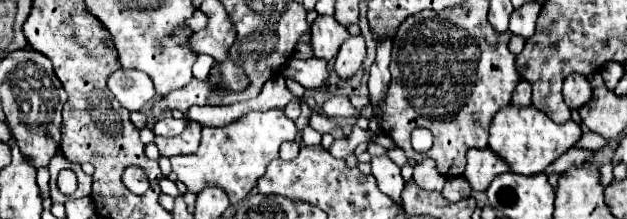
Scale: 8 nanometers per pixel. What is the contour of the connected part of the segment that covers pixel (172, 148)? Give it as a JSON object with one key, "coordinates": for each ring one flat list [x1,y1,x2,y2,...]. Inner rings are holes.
{"coordinates":[[191,121,185,131,177,137,155,137,155,145,159,147,161,155,173,157,173,155,183,155,183,153,195,153,197,145,201,139,201,125]]}

